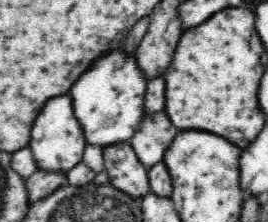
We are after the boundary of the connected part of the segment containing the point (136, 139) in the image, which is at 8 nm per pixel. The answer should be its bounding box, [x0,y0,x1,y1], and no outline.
[132,111,177,169]

